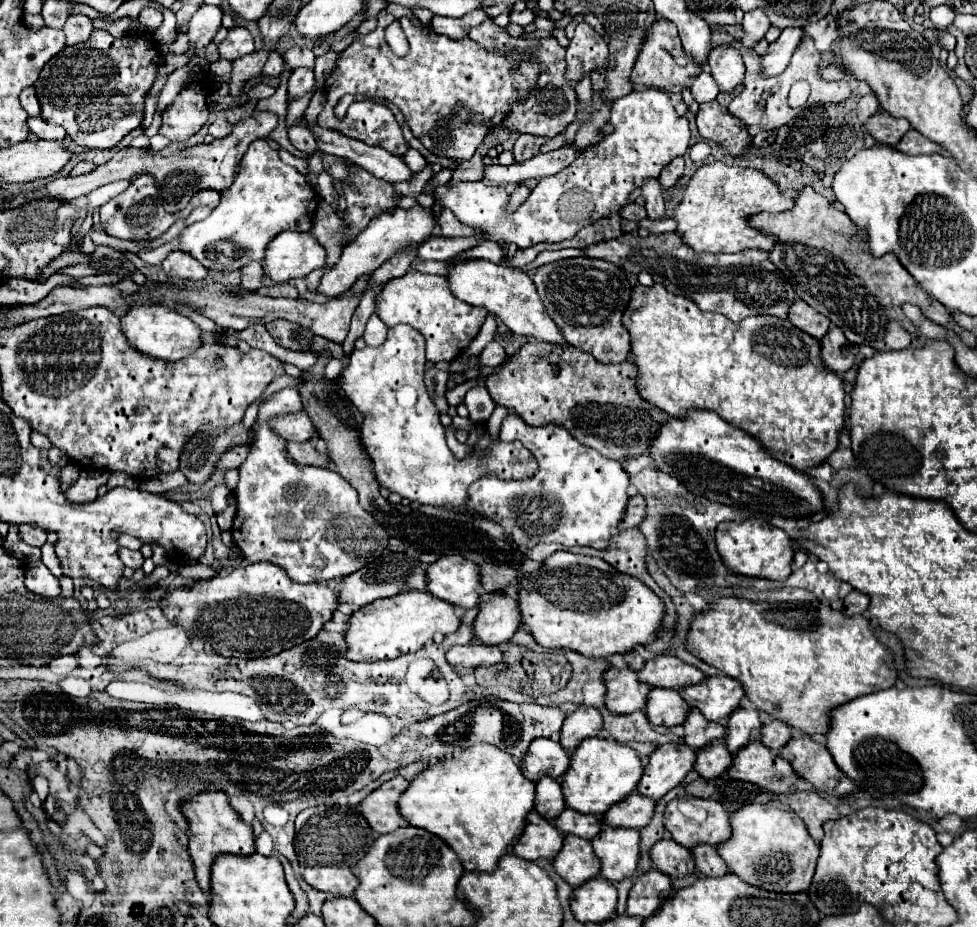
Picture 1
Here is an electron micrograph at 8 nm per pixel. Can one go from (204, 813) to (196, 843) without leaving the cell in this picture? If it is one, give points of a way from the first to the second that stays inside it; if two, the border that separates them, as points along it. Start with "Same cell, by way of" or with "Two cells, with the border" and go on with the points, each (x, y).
Same cell, by way of (206, 837)

